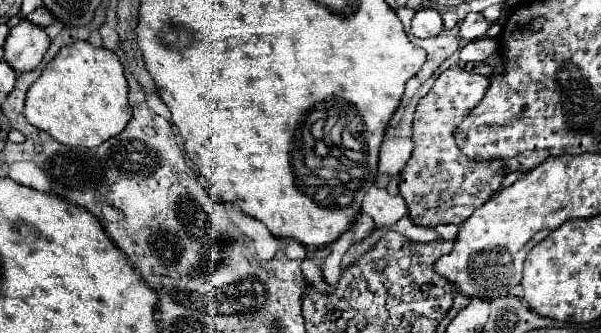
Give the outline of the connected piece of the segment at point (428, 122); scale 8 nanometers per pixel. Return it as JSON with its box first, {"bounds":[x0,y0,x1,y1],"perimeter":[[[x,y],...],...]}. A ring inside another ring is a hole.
{"bounds":[399,64,505,228],"perimeter":[[[455,64],[441,72],[429,94],[419,100],[411,136],[415,148],[399,176],[399,190],[415,224],[431,228],[437,224],[459,224],[467,220],[499,188],[505,176],[501,170],[503,164],[475,164],[467,160],[455,144],[455,130],[459,122],[465,120],[469,110],[481,102],[487,86],[487,76],[465,72]]]}

